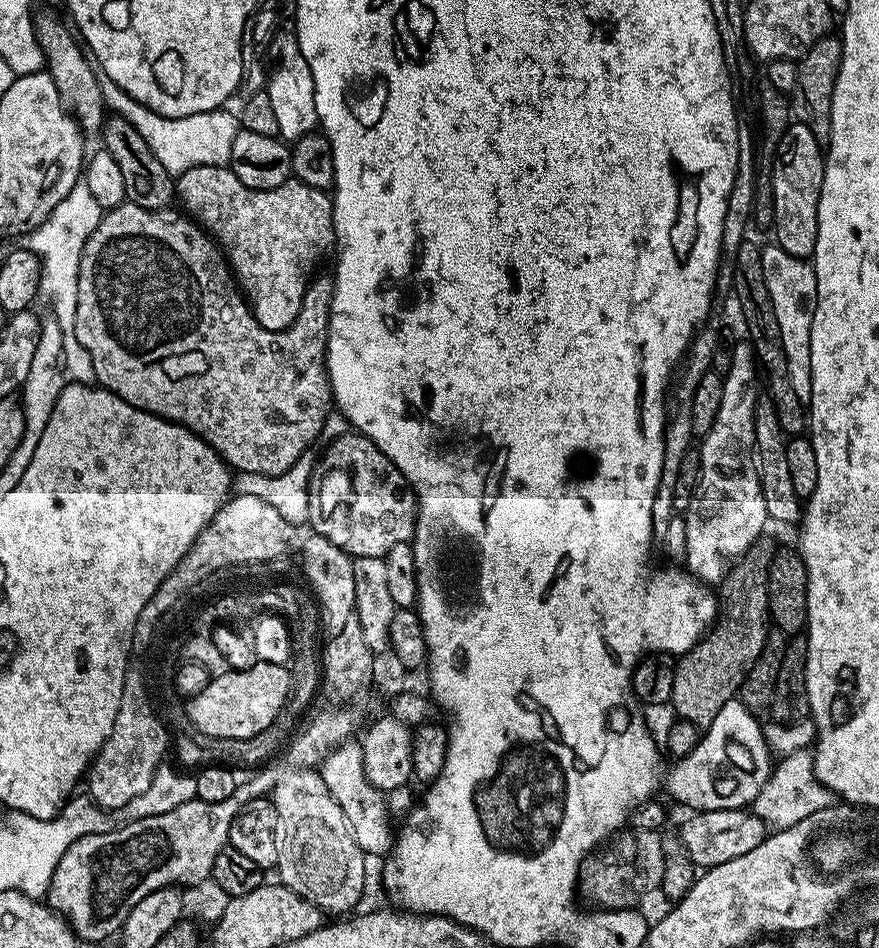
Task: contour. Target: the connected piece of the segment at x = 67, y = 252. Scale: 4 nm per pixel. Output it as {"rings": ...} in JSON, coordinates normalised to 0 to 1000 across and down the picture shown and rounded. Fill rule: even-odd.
{"rings":[[[94,192],[86,193],[71,213],[61,217],[61,222],[34,247],[34,265],[46,275],[46,307],[44,311],[53,320],[64,316],[68,312],[68,325],[77,325],[82,321],[82,287],[89,287],[91,268],[96,263],[98,251],[102,249],[111,238],[116,220],[105,212],[102,200]]]}

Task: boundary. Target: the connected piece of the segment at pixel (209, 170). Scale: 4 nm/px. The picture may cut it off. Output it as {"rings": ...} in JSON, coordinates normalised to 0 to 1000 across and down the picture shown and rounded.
{"rings":[[[221,175],[216,179],[204,182],[203,189],[198,194],[198,203],[214,220],[213,227],[217,229],[222,235],[226,236],[233,245],[238,246],[247,258],[253,263],[254,269],[257,271],[257,277],[262,284],[263,290],[266,292],[267,299],[271,301],[272,307],[280,313],[281,320],[284,322],[287,334],[296,341],[303,348],[325,348],[339,335],[339,327],[344,327],[344,319],[346,311],[350,305],[353,296],[356,294],[359,282],[364,278],[364,273],[369,269],[377,267],[382,261],[382,248],[380,247],[380,230],[378,229],[378,208],[373,203],[367,203],[361,198],[348,196],[342,190],[332,188],[327,194],[308,198],[307,200],[294,200],[292,198],[281,198],[272,188],[264,182],[263,176],[256,175]]]}

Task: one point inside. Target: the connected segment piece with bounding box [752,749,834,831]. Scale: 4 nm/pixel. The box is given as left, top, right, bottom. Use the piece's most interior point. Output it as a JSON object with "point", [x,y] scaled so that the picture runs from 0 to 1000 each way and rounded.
{"point":[900,836]}

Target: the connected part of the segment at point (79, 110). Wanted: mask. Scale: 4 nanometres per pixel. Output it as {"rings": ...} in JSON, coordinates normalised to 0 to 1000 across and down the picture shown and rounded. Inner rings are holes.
{"rings":[[[42,12],[40,14],[42,44],[46,45],[46,51],[50,55],[52,75],[61,82],[61,91],[66,91],[66,99],[78,119],[85,122],[92,140],[113,140],[117,136],[121,126],[121,117],[118,118],[121,107],[114,94],[115,81],[111,79],[110,73],[102,66],[92,43],[83,37],[78,26],[74,25],[59,13]]]}

